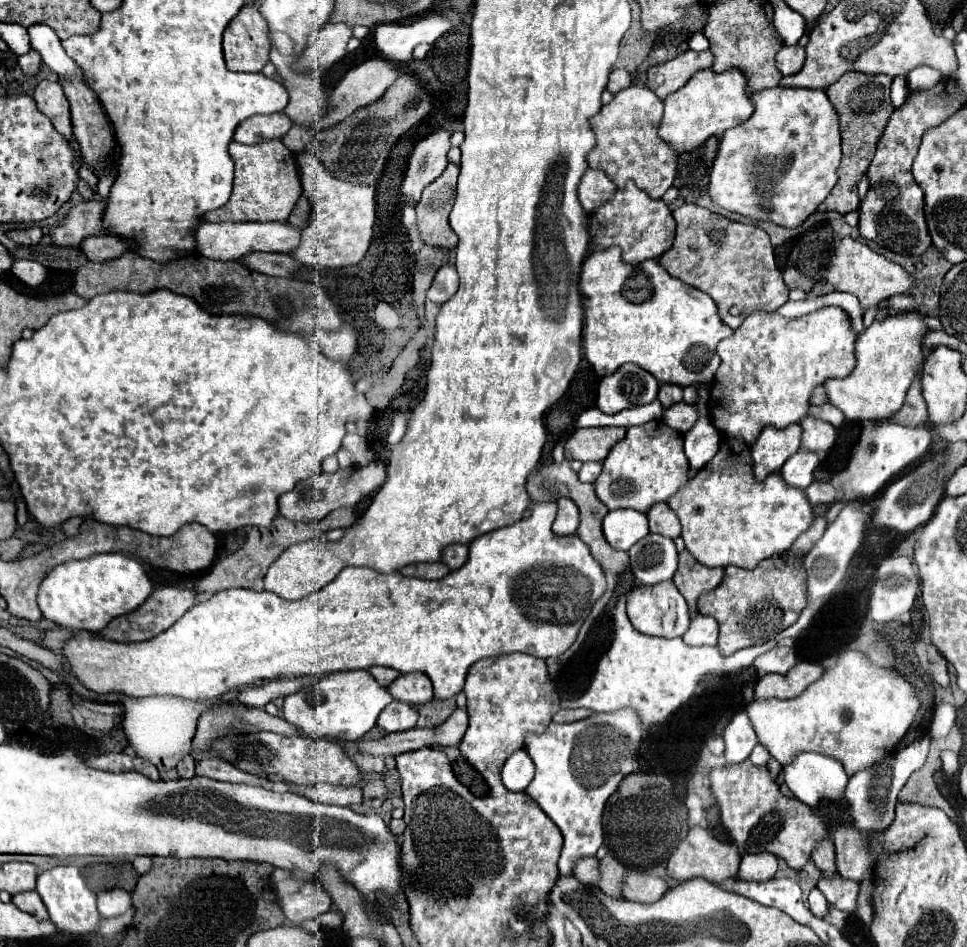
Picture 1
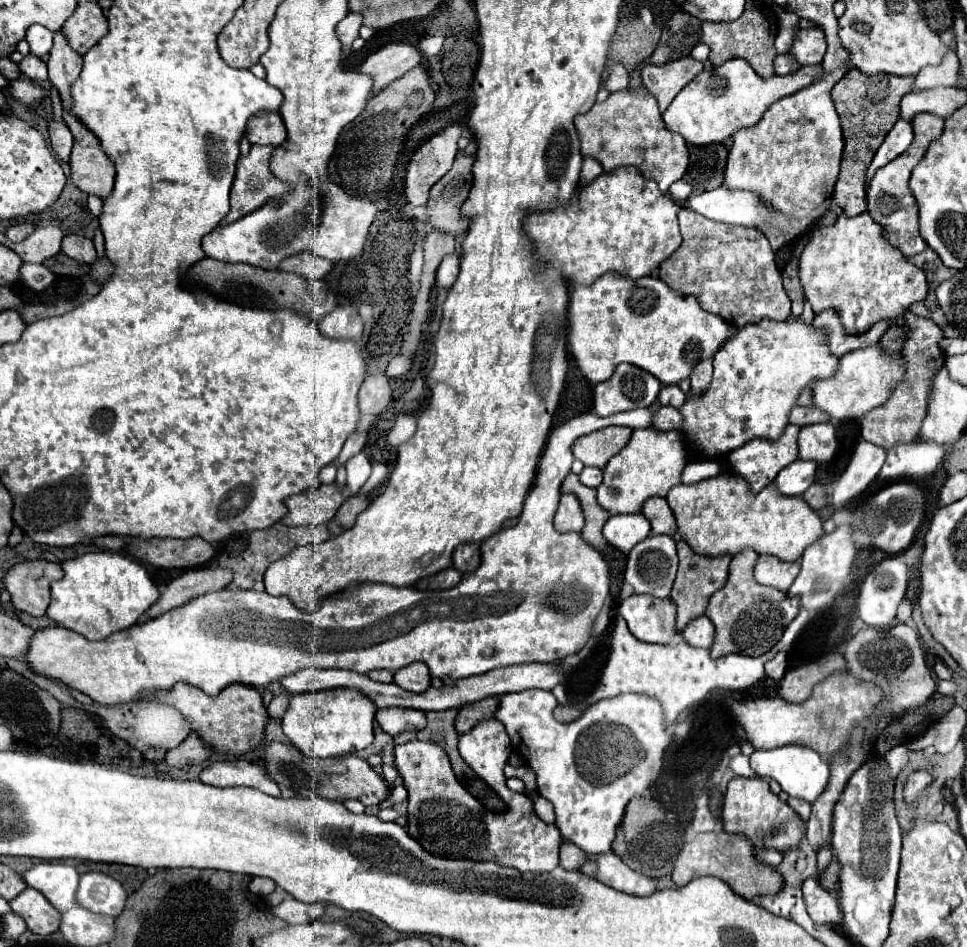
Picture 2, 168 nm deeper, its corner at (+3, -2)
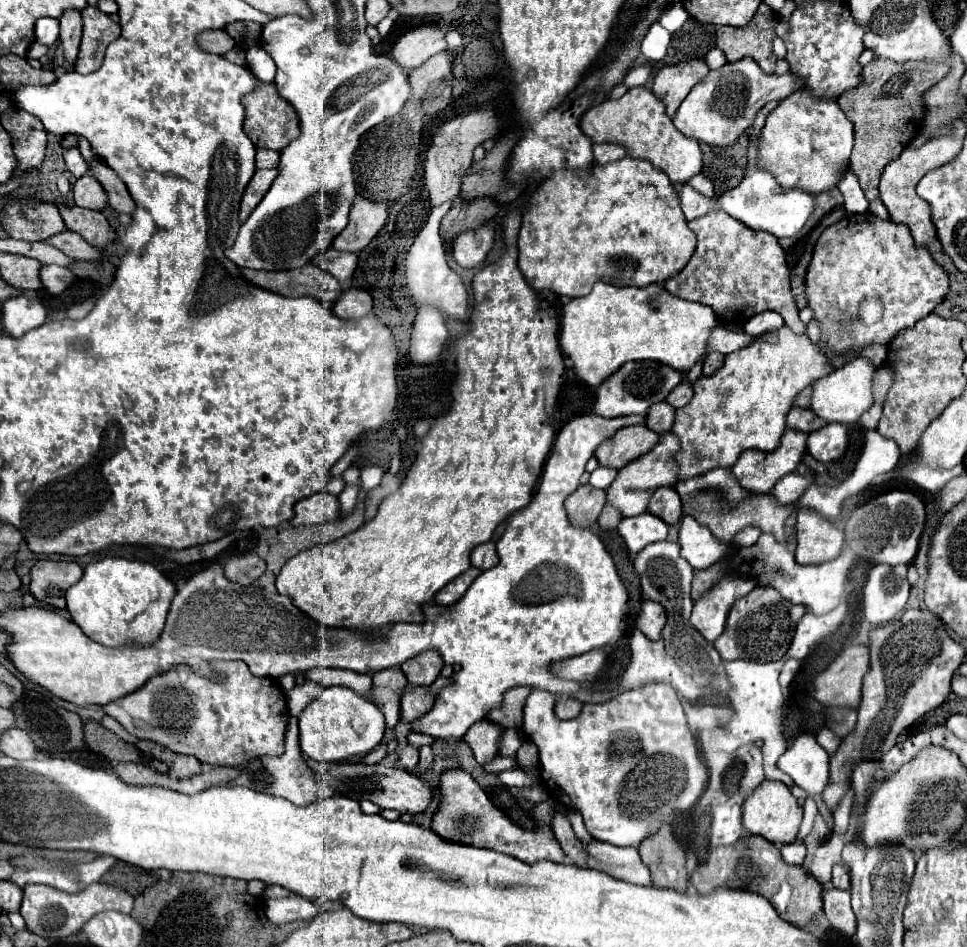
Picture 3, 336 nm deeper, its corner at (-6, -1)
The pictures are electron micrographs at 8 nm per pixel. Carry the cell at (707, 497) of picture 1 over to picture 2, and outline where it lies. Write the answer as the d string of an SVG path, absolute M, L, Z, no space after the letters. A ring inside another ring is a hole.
M729 466L727 474L719 474L719 478L709 478L699 484L679 484L669 490L667 502L677 518L677 530L683 534L687 544L697 554L707 556L723 556L723 554L737 554L737 550L753 548L757 554L771 554L781 558L783 562L797 562L801 560L807 546L819 540L823 532L823 522L817 512L801 498L801 496L783 496L775 490L775 484L769 484L759 494L753 494L743 478L739 478Z

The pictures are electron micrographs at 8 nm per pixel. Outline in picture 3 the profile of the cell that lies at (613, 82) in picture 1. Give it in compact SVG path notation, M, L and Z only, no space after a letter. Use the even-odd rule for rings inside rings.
M644 63L644 65L634 65L626 77L624 77L624 85L630 89L630 87L638 87L638 85L644 85L648 75L650 75L650 63Z

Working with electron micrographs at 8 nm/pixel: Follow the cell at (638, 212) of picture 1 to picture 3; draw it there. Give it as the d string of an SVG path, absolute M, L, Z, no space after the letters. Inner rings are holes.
M624 157L620 161L608 163L608 165L590 165L584 171L572 171L572 169L560 169L554 175L550 175L528 199L528 209L524 211L522 217L522 227L520 227L520 235L518 235L518 267L524 273L526 281L536 289L536 291L552 291L564 297L580 297L580 295L588 295L592 285L596 281L604 281L604 283L612 283L618 287L646 287L650 283L664 283L666 279L670 279L672 275L676 275L692 257L696 247L696 239L694 233L688 229L686 225L686 217L680 209L680 199L678 193L674 189L674 185L670 183L668 175L660 169L654 169L650 161L642 161L642 159L632 159L632 157Z

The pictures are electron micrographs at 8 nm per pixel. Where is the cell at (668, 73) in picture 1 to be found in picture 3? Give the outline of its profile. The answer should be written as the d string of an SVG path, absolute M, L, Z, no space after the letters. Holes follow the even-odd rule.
M692 59L692 61L682 61L676 65L662 67L656 73L652 91L664 101L668 117L674 117L680 103L686 99L692 87L708 75L708 71L710 69L704 63L704 59Z

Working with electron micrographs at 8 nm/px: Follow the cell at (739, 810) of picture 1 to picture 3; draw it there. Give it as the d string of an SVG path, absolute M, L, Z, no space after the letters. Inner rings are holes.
M762 781L754 793L742 805L742 827L746 833L762 835L774 845L788 845L796 841L798 829L802 823L802 807L796 803L796 797L780 781Z

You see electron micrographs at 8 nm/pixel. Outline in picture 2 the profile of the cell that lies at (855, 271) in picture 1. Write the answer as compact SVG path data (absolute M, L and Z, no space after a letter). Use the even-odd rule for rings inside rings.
M869 212L853 218L841 214L833 226L817 228L801 254L799 278L813 312L833 308L847 334L863 334L879 320L897 322L911 304L925 300L929 290L925 272L883 238L883 226Z

